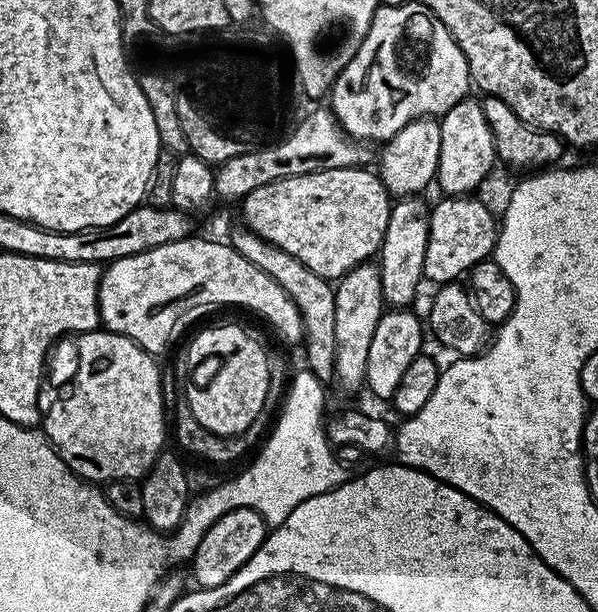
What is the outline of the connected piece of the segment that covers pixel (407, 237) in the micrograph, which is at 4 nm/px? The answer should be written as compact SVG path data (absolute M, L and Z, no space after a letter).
M419 196L402 197L393 204L386 223L386 235L380 245L378 268L381 293L385 306L402 309L411 306L416 288L425 280L423 263L426 260L427 237L430 235L429 206L420 202Z

